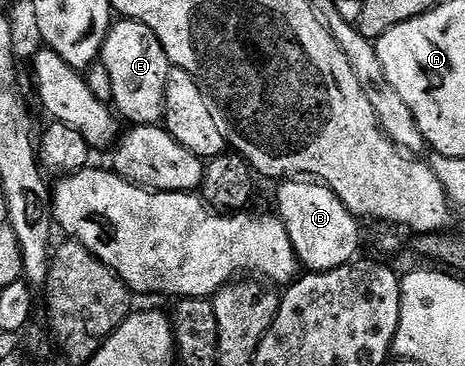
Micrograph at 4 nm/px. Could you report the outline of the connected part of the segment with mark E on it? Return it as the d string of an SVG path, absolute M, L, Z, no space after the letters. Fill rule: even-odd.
M125 18L111 23L100 63L108 66L108 74L112 74L112 104L123 121L131 120L129 123L134 126L154 126L163 119L166 79L172 65L164 54L164 46L160 46L160 38L148 26Z

